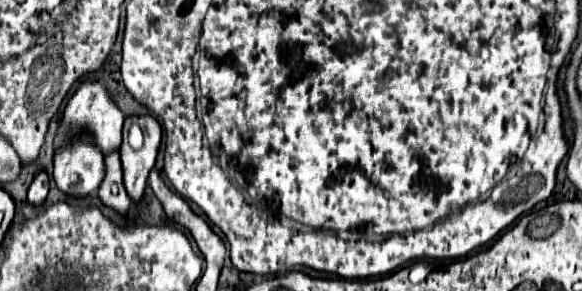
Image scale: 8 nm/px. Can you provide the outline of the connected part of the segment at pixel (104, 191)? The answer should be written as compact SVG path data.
M109 152L105 156L105 178L99 186L99 198L105 206L115 208L117 212L127 212L131 198L125 192L123 180L121 180L121 162L117 152Z

